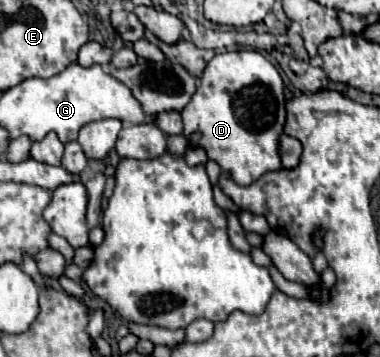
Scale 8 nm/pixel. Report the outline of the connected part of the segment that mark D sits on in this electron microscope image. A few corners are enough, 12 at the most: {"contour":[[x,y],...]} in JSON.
{"contour":[[216,54],[184,136],[248,186],[282,168],[278,70]]}

